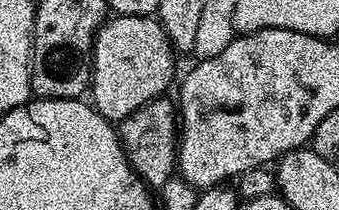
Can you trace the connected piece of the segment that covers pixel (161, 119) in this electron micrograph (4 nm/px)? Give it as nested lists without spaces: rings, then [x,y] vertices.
[[[169,96],[152,98],[143,108],[131,112],[119,124],[121,147],[125,149],[131,168],[150,188],[159,188],[174,177],[177,170],[177,147],[179,145],[179,110]]]

